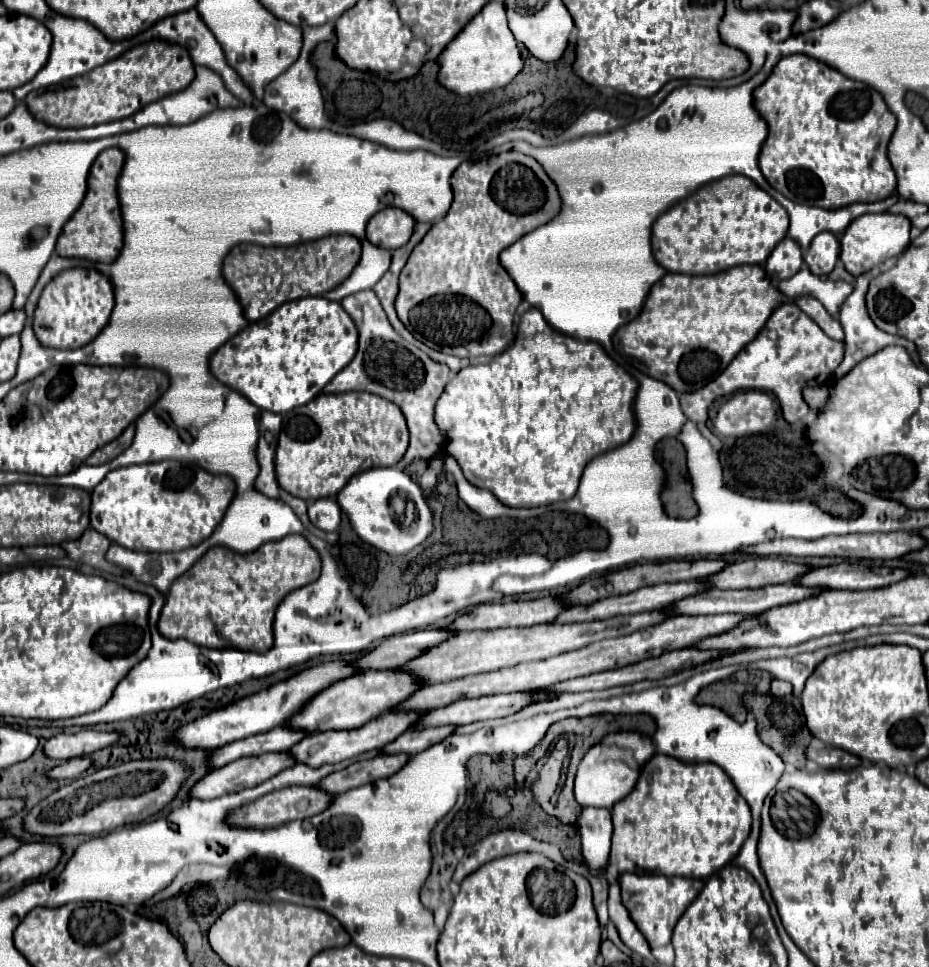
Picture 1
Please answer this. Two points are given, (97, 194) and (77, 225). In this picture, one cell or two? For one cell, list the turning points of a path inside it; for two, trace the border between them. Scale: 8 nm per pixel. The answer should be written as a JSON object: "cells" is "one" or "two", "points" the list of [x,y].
{"cells":"one","points":[[86,206]]}

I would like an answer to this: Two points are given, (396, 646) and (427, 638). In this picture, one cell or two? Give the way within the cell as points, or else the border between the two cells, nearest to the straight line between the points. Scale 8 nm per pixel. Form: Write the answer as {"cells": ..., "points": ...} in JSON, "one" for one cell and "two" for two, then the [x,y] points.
{"cells":"one","points":[[411,640]]}

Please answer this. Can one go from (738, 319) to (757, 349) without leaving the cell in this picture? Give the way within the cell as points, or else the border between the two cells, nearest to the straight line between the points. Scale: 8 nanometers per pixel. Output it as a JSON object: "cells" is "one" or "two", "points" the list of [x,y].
{"cells":"two","points":[[712,380],[717,378],[728,367],[728,364],[756,338],[774,313],[774,310],[777,310],[782,304],[789,301]]}

